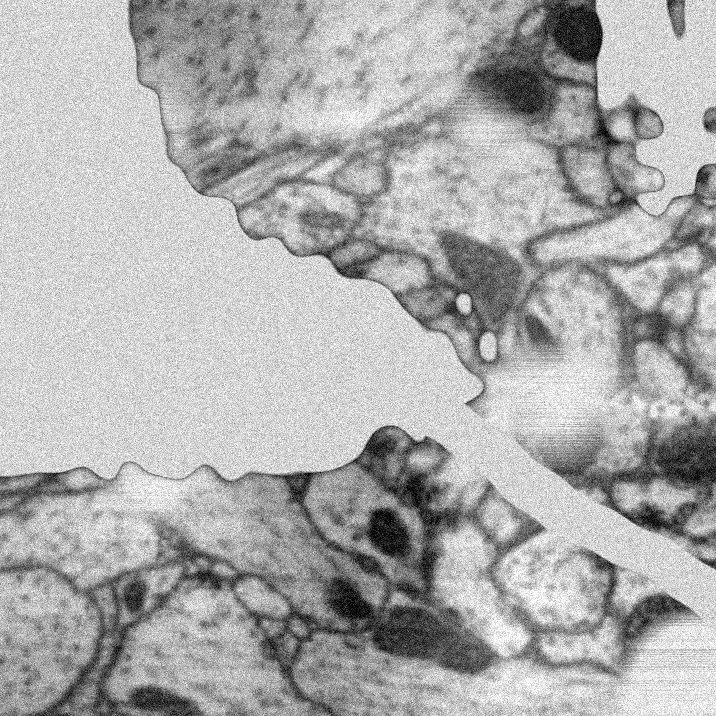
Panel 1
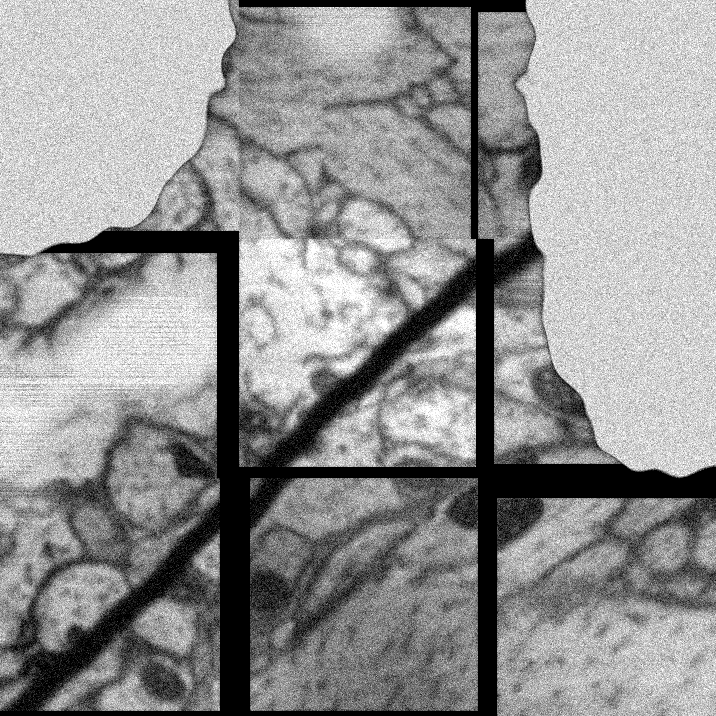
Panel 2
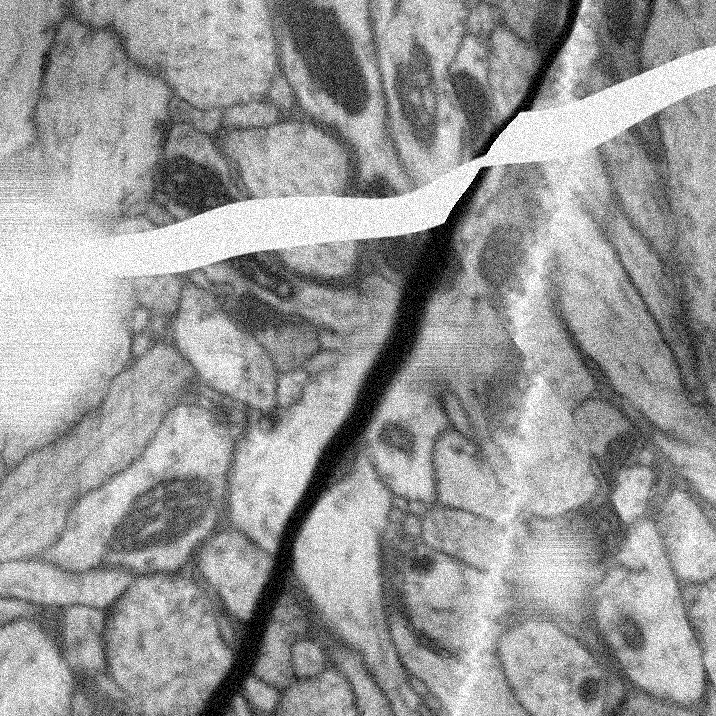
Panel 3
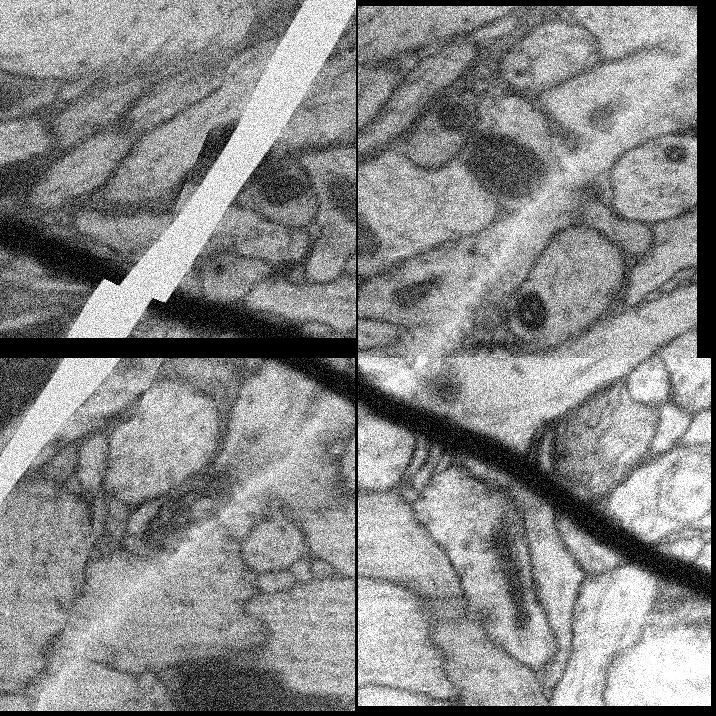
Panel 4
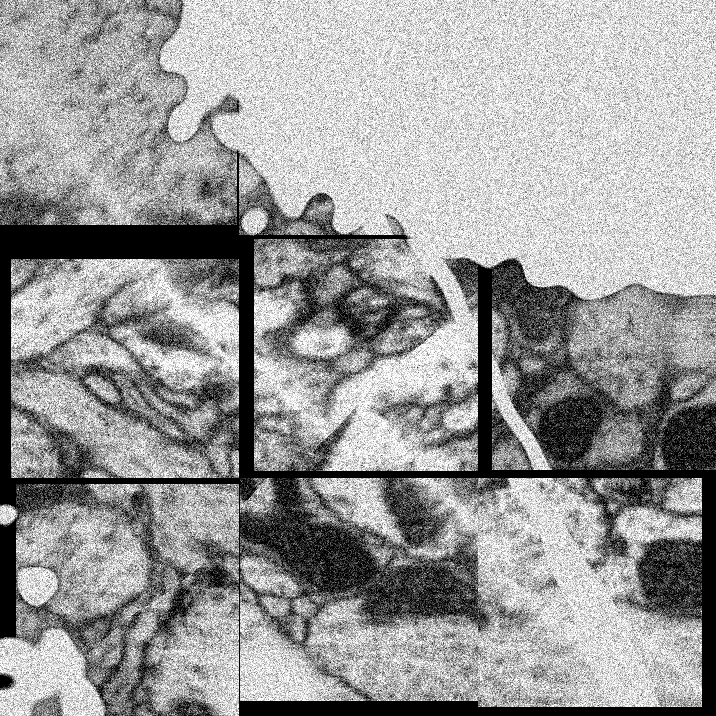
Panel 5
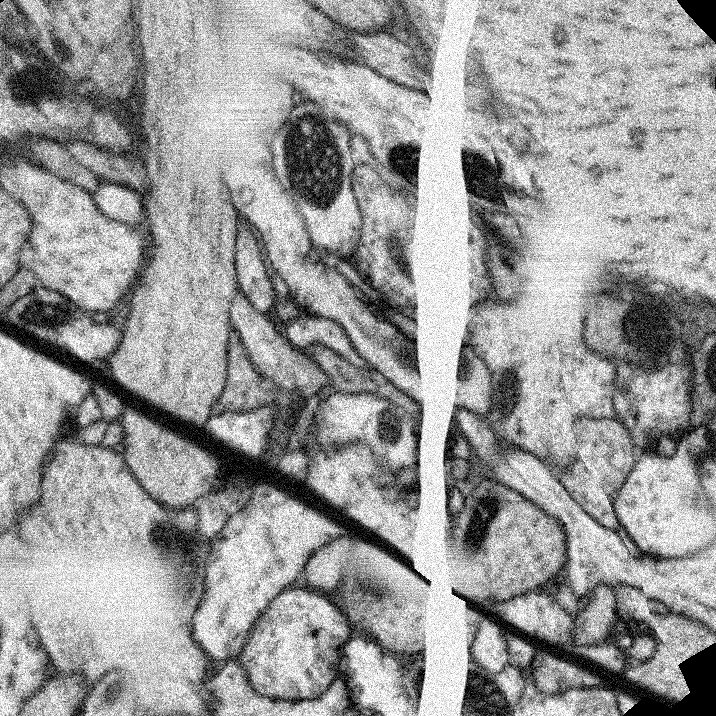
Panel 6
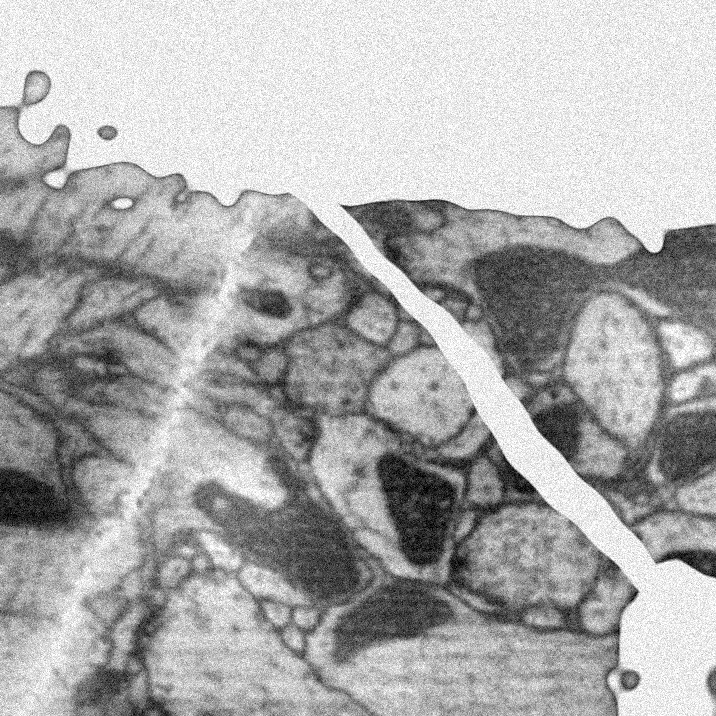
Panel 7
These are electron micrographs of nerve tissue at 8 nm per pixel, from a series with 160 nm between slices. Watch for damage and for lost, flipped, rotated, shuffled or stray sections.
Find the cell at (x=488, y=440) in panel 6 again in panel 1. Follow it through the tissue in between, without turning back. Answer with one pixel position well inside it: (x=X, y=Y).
(x=636, y=230)

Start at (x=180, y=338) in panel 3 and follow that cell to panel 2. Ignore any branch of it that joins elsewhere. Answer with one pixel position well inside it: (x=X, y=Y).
(x=374, y=236)

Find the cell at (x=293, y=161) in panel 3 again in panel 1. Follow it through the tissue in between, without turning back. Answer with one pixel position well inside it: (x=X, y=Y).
(x=92, y=536)

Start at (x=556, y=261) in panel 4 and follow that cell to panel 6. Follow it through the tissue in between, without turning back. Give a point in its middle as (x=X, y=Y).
(x=504, y=544)

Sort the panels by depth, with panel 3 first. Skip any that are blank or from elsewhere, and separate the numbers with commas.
3, 4, 2, 6, 1, 5, 7

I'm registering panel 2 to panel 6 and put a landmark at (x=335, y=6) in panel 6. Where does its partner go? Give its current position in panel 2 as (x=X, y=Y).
(x=709, y=506)

